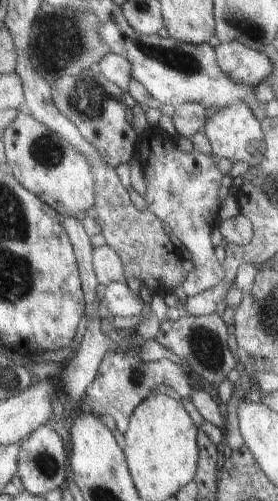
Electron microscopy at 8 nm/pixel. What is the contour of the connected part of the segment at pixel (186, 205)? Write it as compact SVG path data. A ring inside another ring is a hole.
M158 124L149 126L140 133L137 151L146 183L143 199L147 207L170 226L177 243L190 252L193 269L187 274L181 287L188 297L197 296L198 293L205 292L207 288L213 288L223 281L223 265L215 261L213 247L209 241L219 205L217 187L221 173L215 167L219 157L213 159L210 154L202 154L196 150L185 153L169 136L169 132Z

